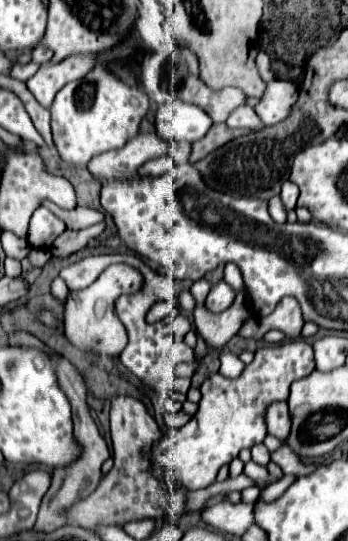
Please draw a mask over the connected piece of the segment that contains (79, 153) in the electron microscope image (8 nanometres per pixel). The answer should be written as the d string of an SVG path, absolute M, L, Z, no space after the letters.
M96 65L84 79L72 81L62 87L52 105L52 135L60 159L86 167L88 161L104 151L120 149L128 139L138 133L142 117L150 109L146 93L132 89L110 75L102 65Z

